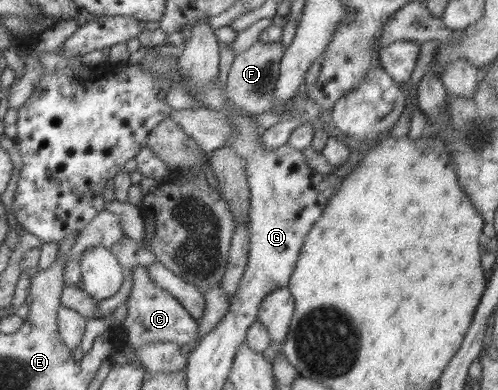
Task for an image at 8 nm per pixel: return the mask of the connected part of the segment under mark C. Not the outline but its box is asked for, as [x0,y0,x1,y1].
[109,266,199,353]

